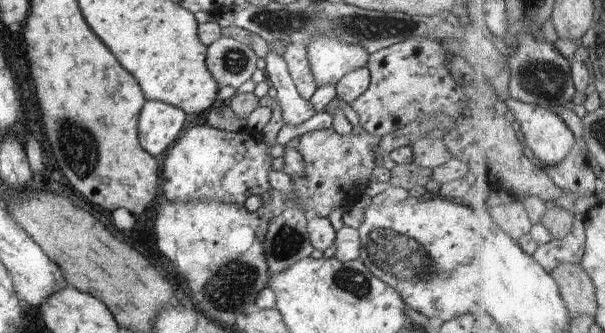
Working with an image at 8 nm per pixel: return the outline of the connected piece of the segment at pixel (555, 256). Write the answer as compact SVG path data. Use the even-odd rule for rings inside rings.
M576 215L577 222L573 233L567 237L554 238L548 244L541 246L534 256L545 269L553 273L561 264L573 262L582 264L588 250L588 227L584 215Z

